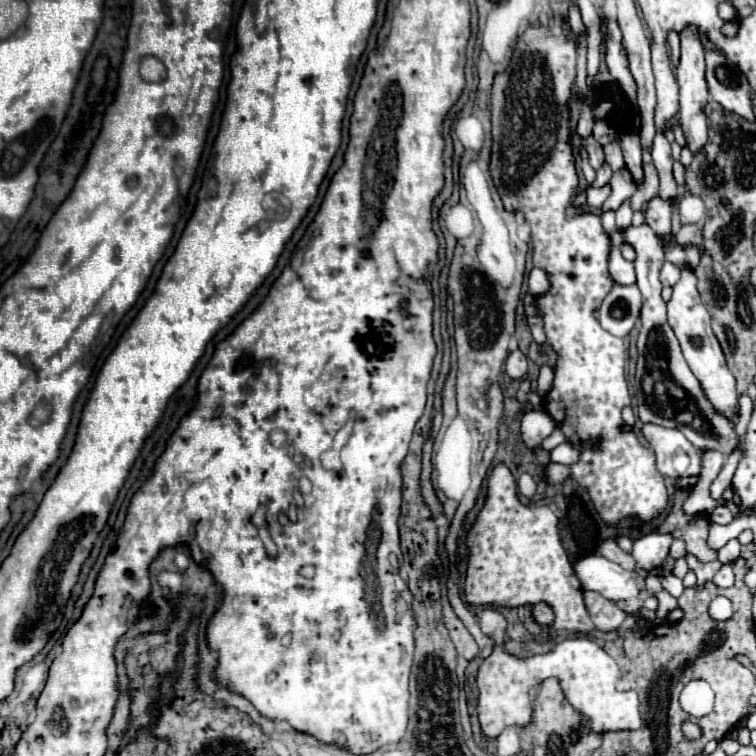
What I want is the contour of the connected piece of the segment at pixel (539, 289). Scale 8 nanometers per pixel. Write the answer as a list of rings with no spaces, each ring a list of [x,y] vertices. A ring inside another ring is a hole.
[[[532,268],[530,276],[528,276],[528,290],[532,296],[540,296],[546,294],[550,288],[550,276],[546,270],[542,268]]]

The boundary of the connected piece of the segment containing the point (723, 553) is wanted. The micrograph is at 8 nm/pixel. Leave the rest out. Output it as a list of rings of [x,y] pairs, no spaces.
[[[730,540],[724,548],[718,550],[718,560],[722,564],[730,564],[730,562],[734,562],[738,558],[738,550],[740,550],[740,542],[738,540]]]

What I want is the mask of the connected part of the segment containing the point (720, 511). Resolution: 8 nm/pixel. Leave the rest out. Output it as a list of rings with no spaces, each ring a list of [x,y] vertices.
[[[718,506],[712,514],[710,514],[710,522],[714,522],[714,524],[728,524],[728,522],[732,522],[732,512],[726,508],[726,506]]]

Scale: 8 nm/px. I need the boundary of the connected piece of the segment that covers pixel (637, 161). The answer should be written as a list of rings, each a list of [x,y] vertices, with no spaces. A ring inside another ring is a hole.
[[[622,134],[618,138],[624,156],[625,166],[630,170],[636,184],[644,182],[644,170],[642,170],[642,146],[640,138],[636,134]]]

